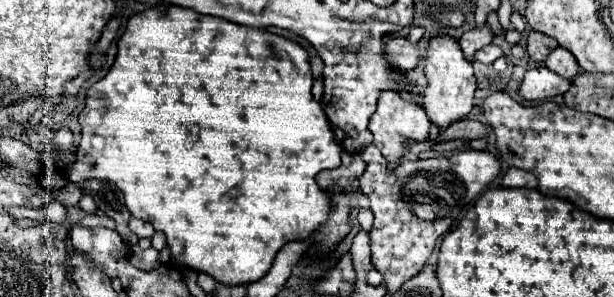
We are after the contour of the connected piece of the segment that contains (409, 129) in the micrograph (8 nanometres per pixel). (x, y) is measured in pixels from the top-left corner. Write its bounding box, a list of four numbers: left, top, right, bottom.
[369,90,431,164]

